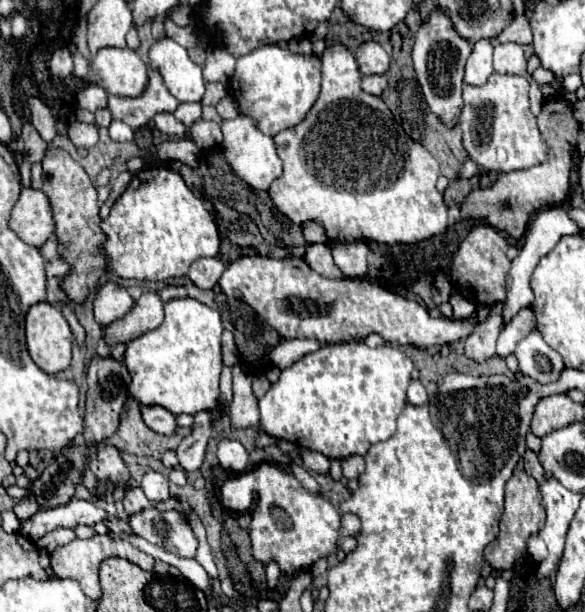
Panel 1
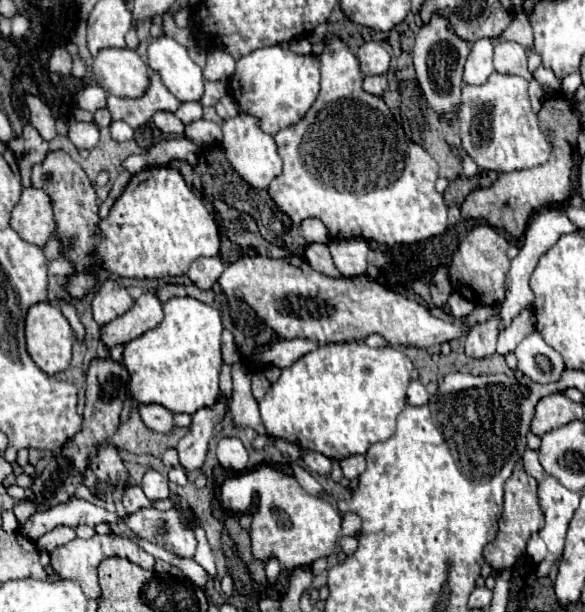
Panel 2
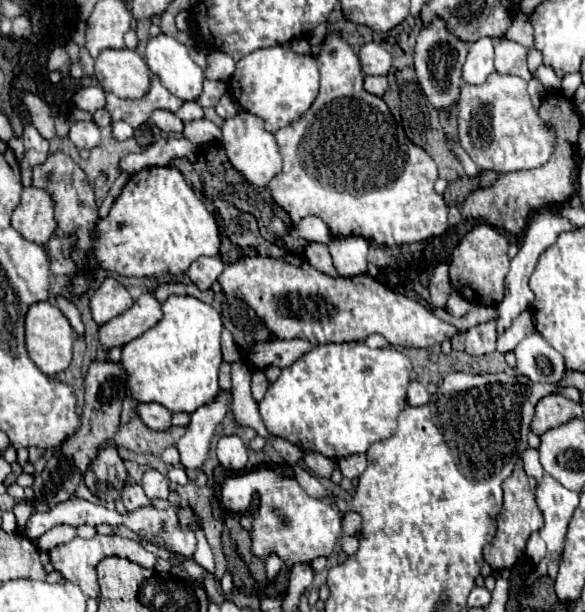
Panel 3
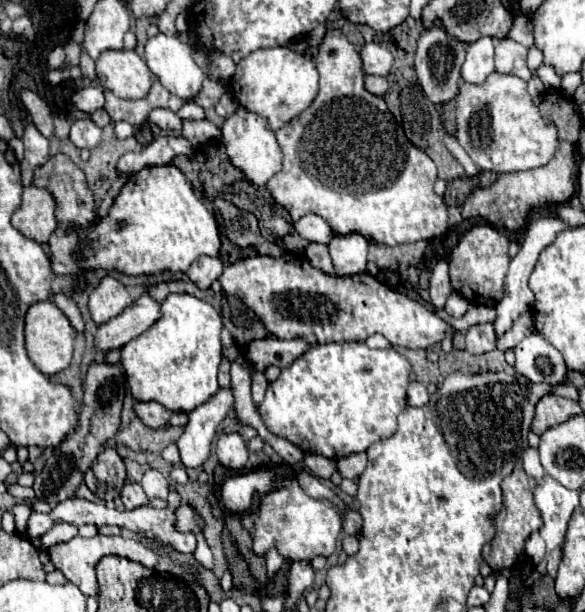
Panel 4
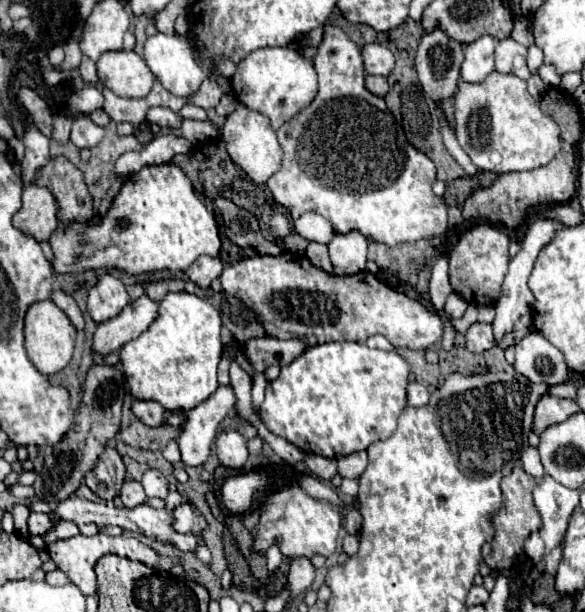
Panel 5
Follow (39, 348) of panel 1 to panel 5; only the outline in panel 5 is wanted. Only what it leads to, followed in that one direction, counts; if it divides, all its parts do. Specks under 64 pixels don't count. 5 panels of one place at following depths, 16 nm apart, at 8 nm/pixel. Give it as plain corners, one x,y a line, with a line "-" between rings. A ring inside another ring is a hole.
52,300
34,302
28,308
26,318
24,318
24,348
30,362
44,376
60,372
70,362
72,352
74,352
74,334
76,334
76,328

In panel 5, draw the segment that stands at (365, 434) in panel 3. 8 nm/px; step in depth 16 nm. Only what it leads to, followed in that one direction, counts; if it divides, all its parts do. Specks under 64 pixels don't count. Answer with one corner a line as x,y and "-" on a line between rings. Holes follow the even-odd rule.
330,342
306,348
294,362
282,366
280,376
266,386
260,416
266,428
300,448
304,454
326,458
348,456
366,450
372,442
388,438
396,430
396,420
406,408
406,386
410,366
398,352
372,350
358,342

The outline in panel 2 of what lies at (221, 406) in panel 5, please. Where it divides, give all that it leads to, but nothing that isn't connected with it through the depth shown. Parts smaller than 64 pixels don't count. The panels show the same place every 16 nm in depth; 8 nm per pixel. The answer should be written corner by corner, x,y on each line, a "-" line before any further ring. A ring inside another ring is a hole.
220,394
216,404
208,406
208,408
200,408
200,412
192,414
192,424
190,424
186,436
176,446
176,450
180,454
180,464
186,470
198,470
204,464
208,444
214,436
214,428
228,412
228,402
230,400
224,394

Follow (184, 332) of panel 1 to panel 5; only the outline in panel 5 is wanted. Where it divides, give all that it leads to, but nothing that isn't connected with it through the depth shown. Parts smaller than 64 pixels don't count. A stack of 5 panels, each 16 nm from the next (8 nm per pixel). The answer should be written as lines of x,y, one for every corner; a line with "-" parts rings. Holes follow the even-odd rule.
168,292
158,302
158,316
138,338
120,350
120,362
138,400
154,400
166,410
192,410
216,388
216,368
222,354
220,312
206,300
190,292

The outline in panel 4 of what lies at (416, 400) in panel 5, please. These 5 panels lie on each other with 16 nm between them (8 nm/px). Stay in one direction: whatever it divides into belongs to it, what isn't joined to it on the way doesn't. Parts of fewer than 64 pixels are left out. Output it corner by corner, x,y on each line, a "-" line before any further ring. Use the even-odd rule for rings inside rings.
410,382
408,384
408,406
424,406
428,404
428,390
420,382

